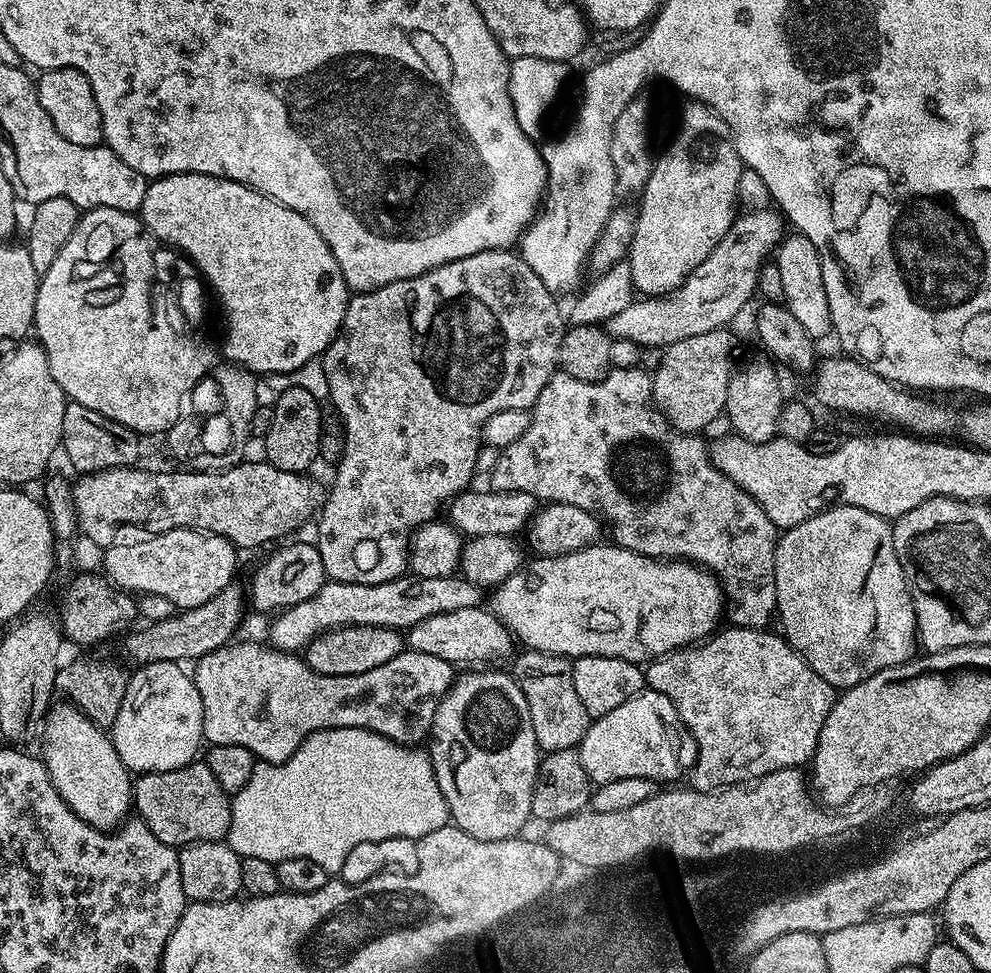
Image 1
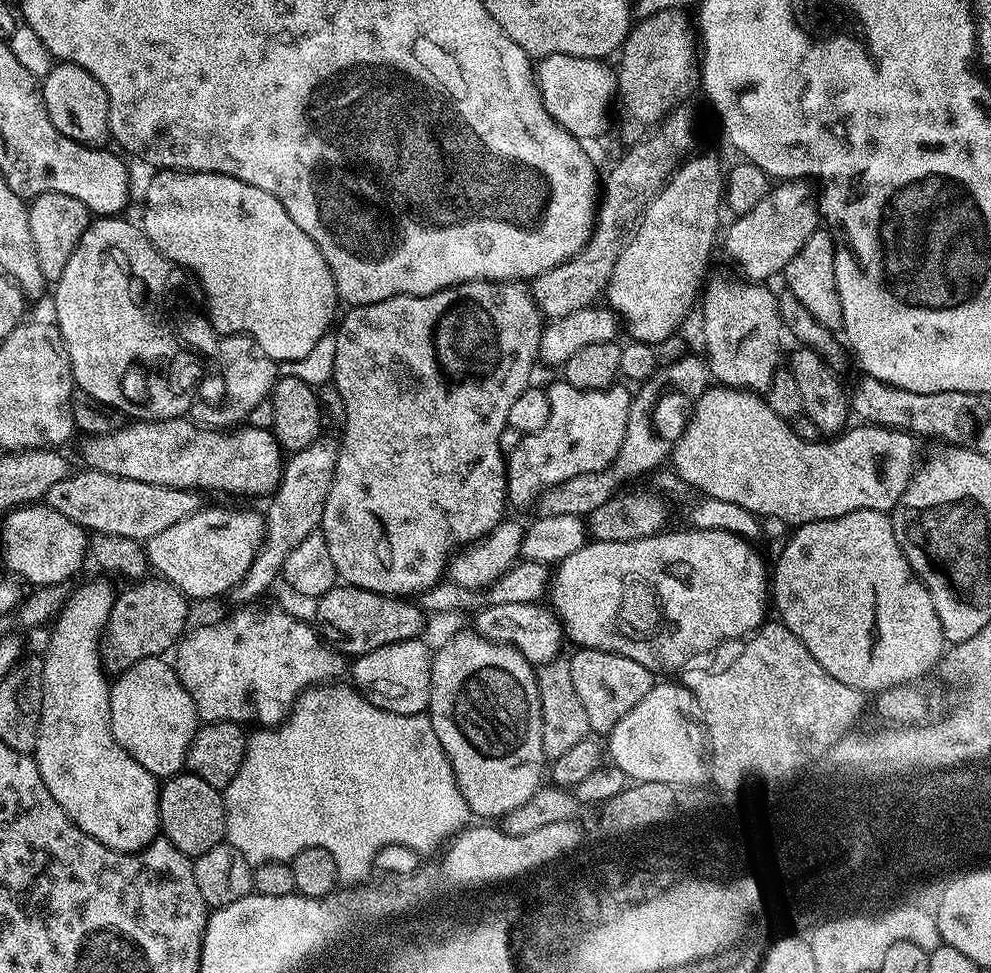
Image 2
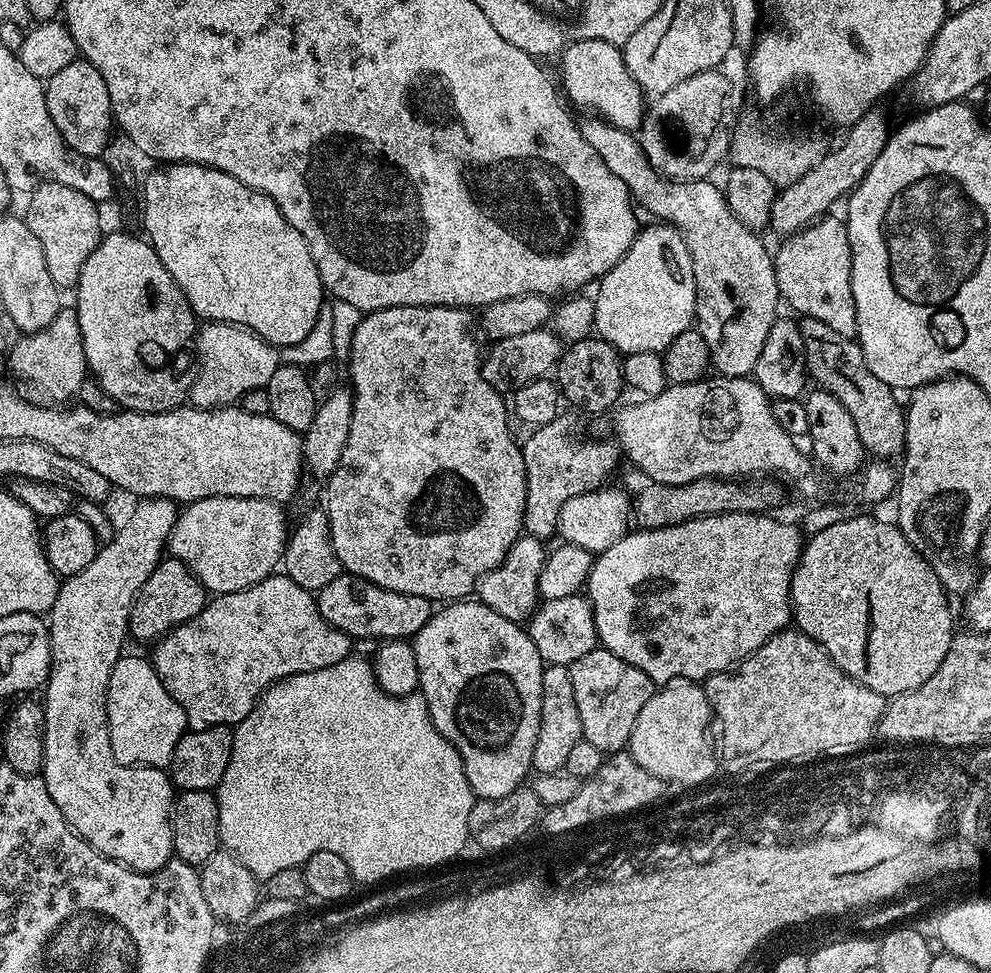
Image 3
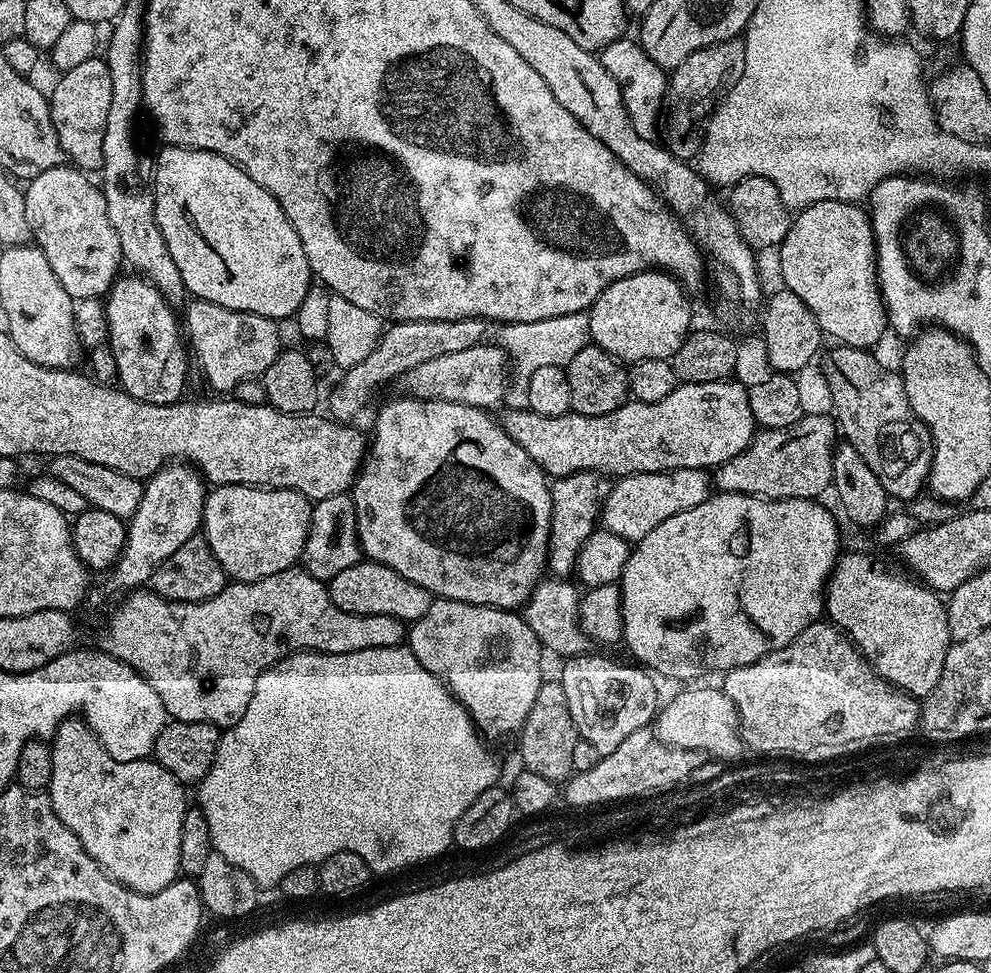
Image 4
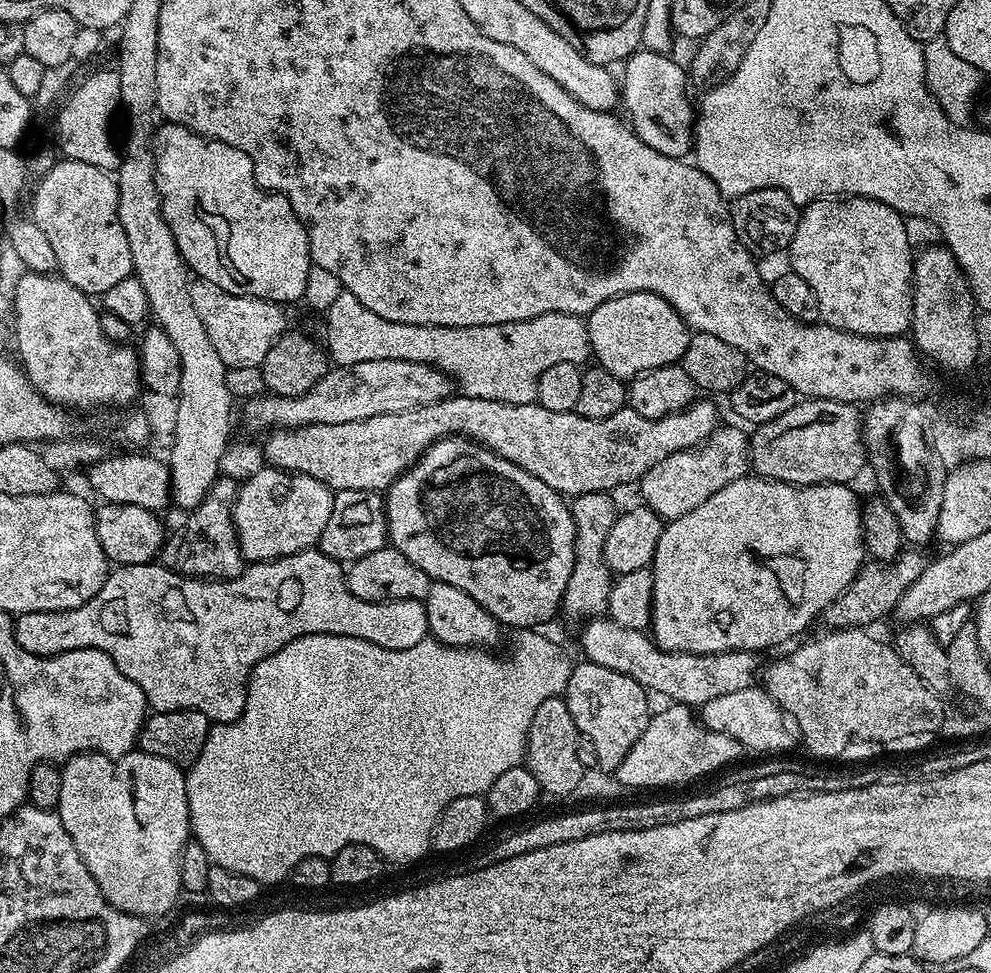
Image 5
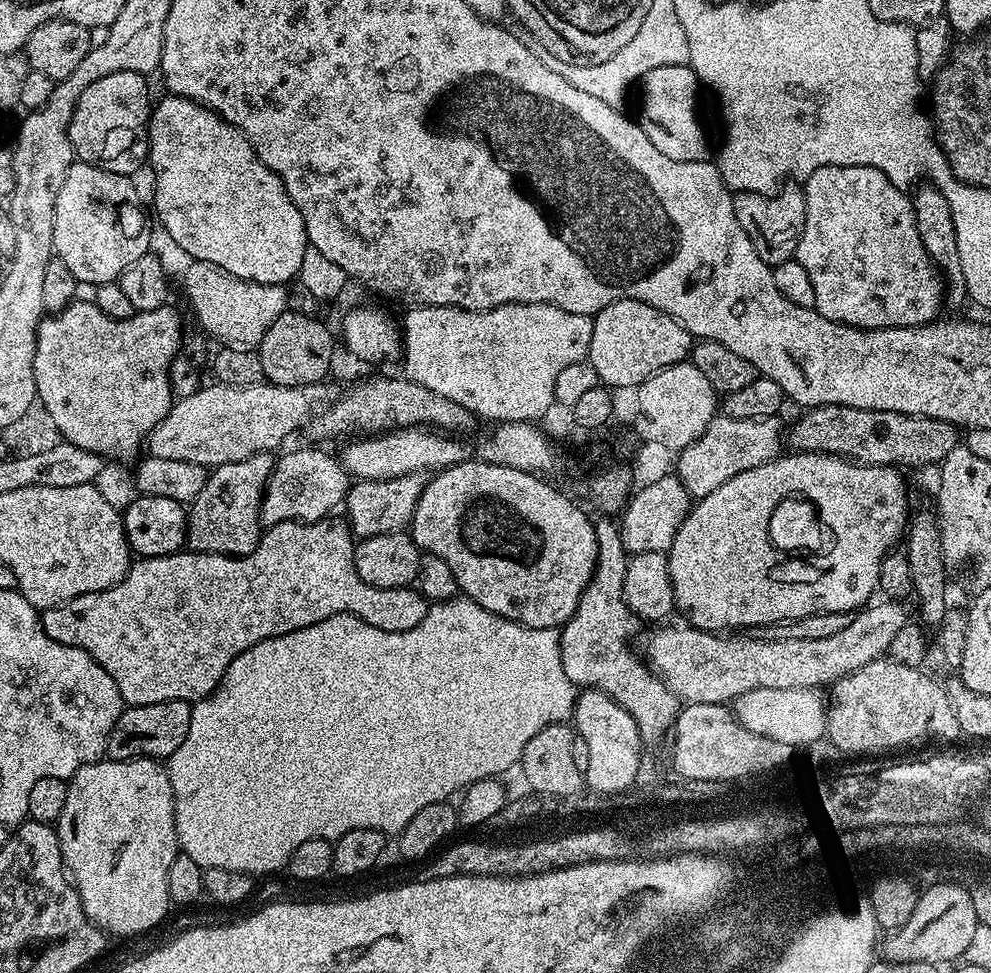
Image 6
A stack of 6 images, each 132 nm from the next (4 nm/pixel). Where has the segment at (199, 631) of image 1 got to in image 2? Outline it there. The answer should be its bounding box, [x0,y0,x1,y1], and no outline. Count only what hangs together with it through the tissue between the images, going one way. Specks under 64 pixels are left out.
[234,434,340,602]

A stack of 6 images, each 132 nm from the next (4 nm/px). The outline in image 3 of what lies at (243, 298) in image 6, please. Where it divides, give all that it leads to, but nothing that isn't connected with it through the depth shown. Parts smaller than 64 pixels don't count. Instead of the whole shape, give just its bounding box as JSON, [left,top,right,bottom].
[191,320,282,408]

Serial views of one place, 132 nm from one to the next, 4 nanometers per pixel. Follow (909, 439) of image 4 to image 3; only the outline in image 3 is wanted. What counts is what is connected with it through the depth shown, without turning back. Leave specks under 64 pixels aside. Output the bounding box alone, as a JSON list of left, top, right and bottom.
[799,318,906,458]

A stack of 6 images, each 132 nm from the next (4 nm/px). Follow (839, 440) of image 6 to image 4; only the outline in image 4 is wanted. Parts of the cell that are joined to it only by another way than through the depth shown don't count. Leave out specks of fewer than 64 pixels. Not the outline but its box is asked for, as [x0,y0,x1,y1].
[714,414,838,500]

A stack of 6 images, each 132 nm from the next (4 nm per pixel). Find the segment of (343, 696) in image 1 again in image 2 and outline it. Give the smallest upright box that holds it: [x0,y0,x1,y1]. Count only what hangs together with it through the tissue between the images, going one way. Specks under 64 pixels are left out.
[174,606,432,726]

